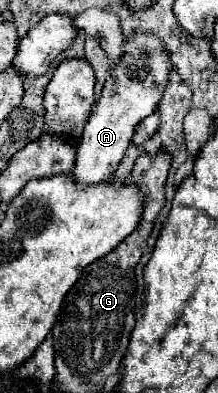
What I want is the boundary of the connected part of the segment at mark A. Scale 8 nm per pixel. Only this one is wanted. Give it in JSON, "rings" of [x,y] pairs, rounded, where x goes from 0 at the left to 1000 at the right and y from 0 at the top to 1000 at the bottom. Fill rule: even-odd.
{"rings":[[[619,87],[610,97],[564,107],[555,127],[564,127],[555,158],[537,168],[509,168],[491,209],[472,219],[472,239],[427,265],[427,285],[353,366],[335,453],[344,468],[372,478],[472,468],[528,443],[583,372],[601,366],[619,321],[720,275],[739,254],[739,234],[775,204],[775,173],[784,173],[775,137],[757,132],[739,102],[711,97],[702,87],[674,92]]]}

